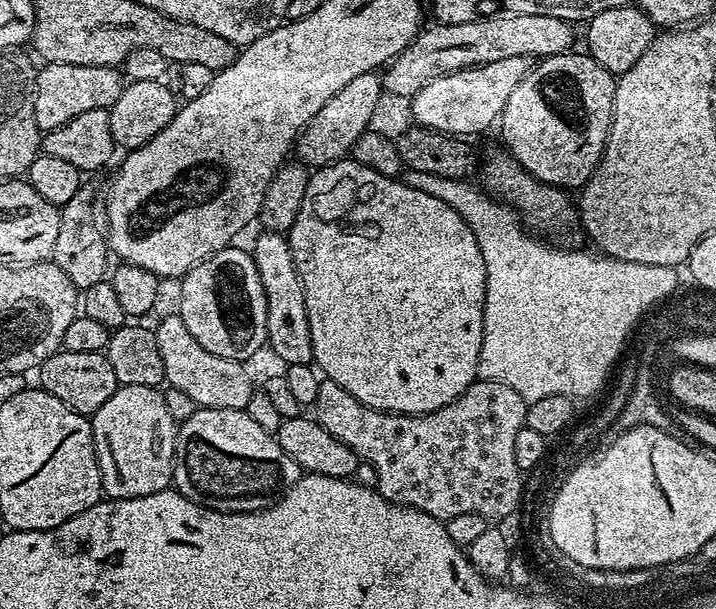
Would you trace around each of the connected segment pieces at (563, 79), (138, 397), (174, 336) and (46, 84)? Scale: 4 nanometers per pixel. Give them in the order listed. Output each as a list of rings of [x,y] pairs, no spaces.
[[[576,51],[545,56],[533,63],[522,82],[514,86],[498,121],[498,129],[504,135],[504,144],[508,147],[505,148],[507,155],[513,156],[541,184],[551,184],[554,188],[565,190],[583,189],[589,178],[596,173],[612,125],[617,81],[617,77],[607,72],[592,56]]]
[[[121,384],[110,398],[106,398],[106,402],[102,402],[98,411],[92,413],[90,419],[96,461],[100,467],[100,486],[107,499],[142,498],[146,494],[158,494],[173,483],[178,425],[174,418],[170,418],[170,410],[166,410],[164,392],[160,388]]]
[[[179,315],[168,316],[160,325],[155,325],[158,351],[162,353],[164,379],[168,388],[182,390],[182,394],[194,398],[197,408],[213,408],[214,410],[247,409],[254,391],[252,376],[239,360],[218,358],[218,354],[210,354],[186,330]]]
[[[45,63],[44,69],[34,80],[34,95],[31,97],[36,124],[41,133],[52,132],[58,126],[70,122],[86,110],[109,109],[124,93],[125,77],[116,68],[106,66],[66,66],[65,64]]]

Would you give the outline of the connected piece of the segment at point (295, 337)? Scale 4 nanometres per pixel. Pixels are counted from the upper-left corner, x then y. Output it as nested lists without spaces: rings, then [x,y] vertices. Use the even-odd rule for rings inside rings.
[[[261,231],[256,245],[250,248],[250,255],[256,262],[256,269],[262,278],[266,294],[266,326],[268,327],[267,347],[281,360],[281,365],[312,364],[312,343],[310,322],[306,318],[306,298],[298,270],[294,266],[292,251],[287,235]]]

